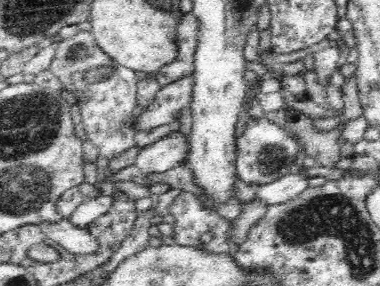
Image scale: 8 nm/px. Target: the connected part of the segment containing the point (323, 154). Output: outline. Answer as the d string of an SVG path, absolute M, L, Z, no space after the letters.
M288 108L286 113L286 129L292 133L292 138L298 143L304 154L316 160L318 165L327 168L335 167L340 161L340 135L345 125L340 125L332 131L318 131L314 127L313 119L304 113Z

